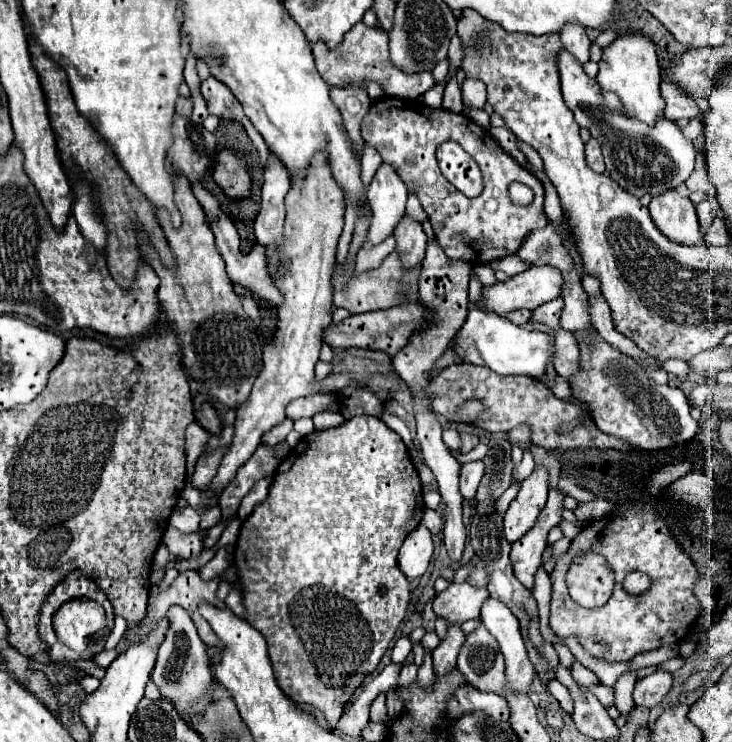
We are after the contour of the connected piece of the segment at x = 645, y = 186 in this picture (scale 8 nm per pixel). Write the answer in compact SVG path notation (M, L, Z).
M561 47L555 55L555 61L557 61L563 99L565 99L567 107L573 111L575 121L581 127L587 127L591 131L591 135L603 145L603 157L605 157L607 173L613 181L617 181L627 193L631 193L635 197L643 197L645 193L659 195L659 193L663 193L663 189L673 189L673 187L679 187L679 185L685 183L685 179L693 171L695 145L689 139L685 139L685 135L681 133L681 129L673 121L661 117L655 123L655 127L647 127L647 125L639 125L639 121L631 121L631 119L623 117L623 113L619 113L619 99L615 99L613 93L599 93L597 81L585 75L583 67L579 67L579 63L571 57L571 53L567 53Z

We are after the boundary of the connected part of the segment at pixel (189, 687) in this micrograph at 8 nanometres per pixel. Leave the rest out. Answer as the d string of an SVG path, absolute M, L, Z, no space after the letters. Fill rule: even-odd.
M173 605L167 611L167 617L171 617L171 627L165 635L165 641L159 647L157 663L151 673L151 681L159 687L159 693L163 699L169 699L177 715L185 721L191 723L193 715L203 715L213 699L213 675L209 671L209 655L207 655L207 645L199 639L197 629L193 627L191 617L185 613L183 607Z

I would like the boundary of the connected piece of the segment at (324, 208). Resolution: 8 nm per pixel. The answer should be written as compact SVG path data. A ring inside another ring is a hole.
M317 153L315 157L313 157L313 163L311 163L311 167L309 167L309 171L307 171L307 177L305 179L293 179L291 177L291 193L287 195L287 225L285 225L285 233L287 233L287 245L283 245L283 249L279 249L279 257L275 257L275 261L271 261L271 253L267 253L267 267L269 267L269 273L271 273L271 277L275 279L275 283L277 283L277 287L281 289L281 293L283 293L283 297L285 297L285 301L283 301L283 305L277 309L279 311L279 333L275 333L275 341L271 343L271 345L267 345L265 347L265 351L263 351L263 369L261 369L261 373L259 373L259 377L255 379L255 383L253 383L253 391L251 391L251 395L249 395L249 399L235 411L235 415L237 415L237 419L235 419L235 433L233 433L233 439L231 439L231 443L227 445L227 451L225 451L225 455L223 455L223 459L221 459L221 463L219 463L219 469L217 469L217 475L213 477L213 481L207 485L207 489L205 491L197 491L197 489L191 489L191 487L187 487L183 493L185 493L185 497L187 497L187 503L197 511L197 513L203 513L203 511L207 511L211 505L203 505L205 501L211 501L211 499L217 499L219 495L221 495L221 491L235 479L235 473L237 473L237 469L255 453L255 449L261 445L261 437L271 429L271 427L275 427L275 425L279 425L283 419L285 419L285 409L287 409L287 405L293 401L293 399L299 399L299 397L307 397L307 395L313 395L313 393L321 393L321 391L331 391L331 393L339 393L341 389L345 389L345 387L349 387L349 385L353 385L353 383L357 383L357 385L361 385L361 387L365 387L365 389L369 389L369 391L373 391L377 397L379 397L379 401L391 401L393 399L393 391L399 391L399 389L407 389L407 391L411 391L409 387L407 387L407 383L401 379L401 377L397 377L397 375L393 375L393 373L373 373L373 375L369 375L367 377L367 381L357 381L357 377L355 377L355 373L349 373L349 371L343 371L343 373L329 373L323 381L317 381L315 379L315 365L319 360L322 340L321 335L323 335L323 331L331 325L331 315L333 315L333 283L331 283L331 277L333 277L333 269L335 269L335 251L337 251L337 239L339 239L339 235L341 235L341 231L343 231L343 211L345 211L345 201L343 201L343 195L341 195L341 189L339 189L339 185L335 183L335 179L331 177L331 169L327 169L327 163L325 163L325 155L323 153Z

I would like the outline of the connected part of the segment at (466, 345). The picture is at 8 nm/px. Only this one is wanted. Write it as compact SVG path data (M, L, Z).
M477 305L469 307L469 315L459 329L459 341L455 341L455 349L465 363L483 365L499 375L527 375L533 379L541 379L549 367L555 363L555 339L543 331L535 331L531 327L513 325L507 317L483 311Z

